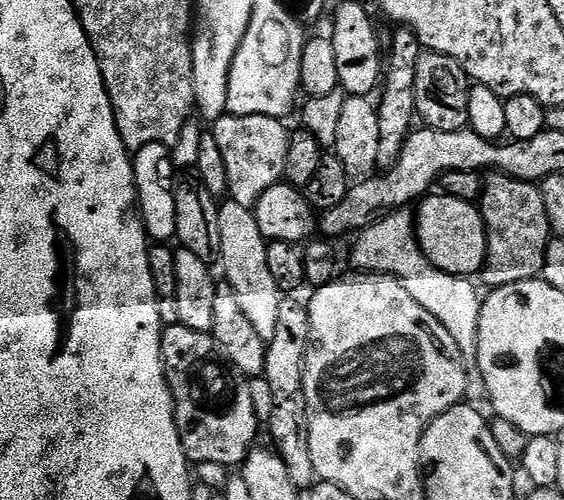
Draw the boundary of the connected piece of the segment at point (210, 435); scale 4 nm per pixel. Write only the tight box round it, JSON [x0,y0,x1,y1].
[161,322,257,470]

